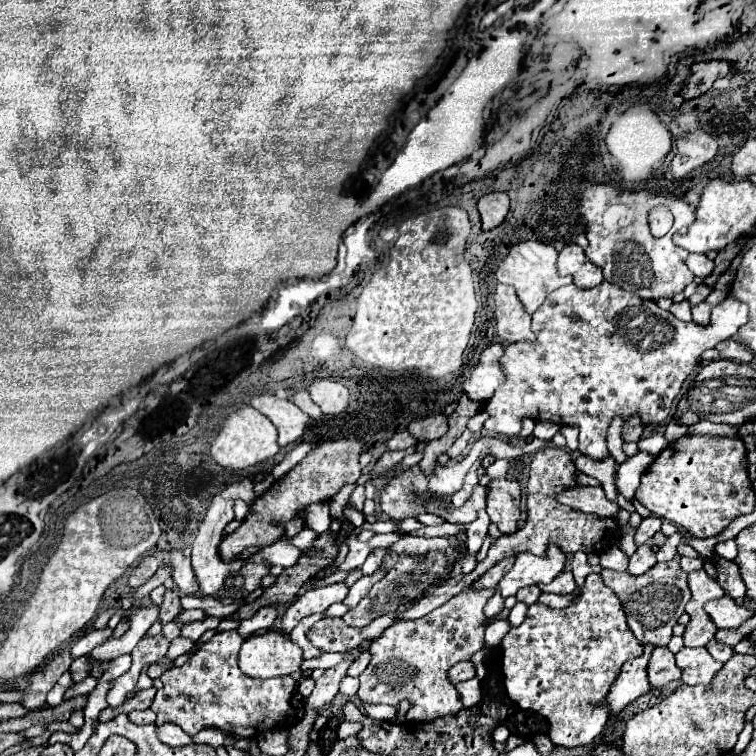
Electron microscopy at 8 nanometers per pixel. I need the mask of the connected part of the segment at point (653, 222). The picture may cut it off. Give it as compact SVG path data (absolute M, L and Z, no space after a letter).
M665 206L654 207L648 215L650 231L654 237L664 236L670 230L673 221L672 213Z

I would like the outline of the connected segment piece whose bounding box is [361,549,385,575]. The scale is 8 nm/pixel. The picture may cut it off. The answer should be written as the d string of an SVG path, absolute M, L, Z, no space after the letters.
M375 549L369 557L367 557L367 561L363 563L363 567L361 567L361 571L365 573L365 575L369 575L369 573L373 573L379 565L381 565L381 561L383 561L383 557L385 557L385 549Z

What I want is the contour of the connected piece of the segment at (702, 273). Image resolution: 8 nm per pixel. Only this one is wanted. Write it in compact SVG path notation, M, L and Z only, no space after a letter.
M689 253L689 257L687 257L687 267L691 269L693 275L705 279L705 277L709 277L709 275L713 273L715 263L713 263L711 259L707 259L703 253Z

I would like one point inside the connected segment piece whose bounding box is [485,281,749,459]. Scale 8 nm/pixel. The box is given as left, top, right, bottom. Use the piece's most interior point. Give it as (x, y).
(602, 352)

